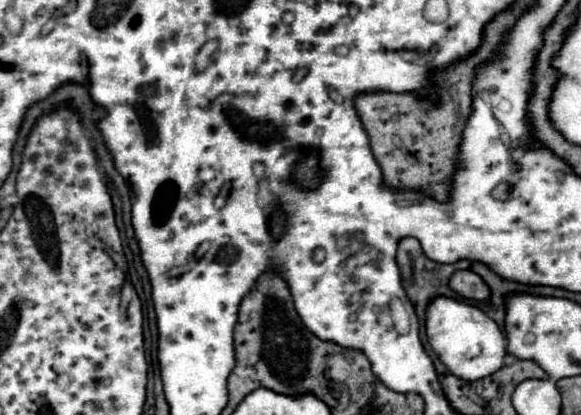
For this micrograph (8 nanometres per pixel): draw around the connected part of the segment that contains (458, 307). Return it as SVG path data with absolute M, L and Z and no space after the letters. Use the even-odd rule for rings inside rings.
M437 297L431 301L427 307L427 337L433 351L457 377L475 381L503 367L507 341L502 330L478 306L471 303L449 297Z

